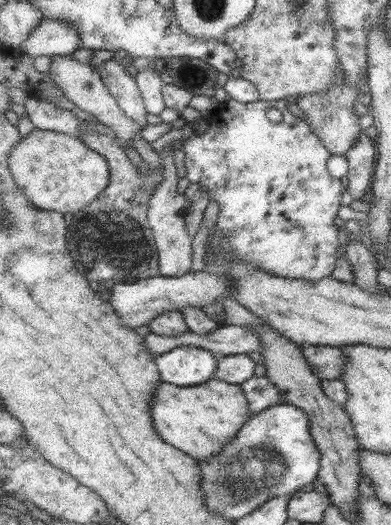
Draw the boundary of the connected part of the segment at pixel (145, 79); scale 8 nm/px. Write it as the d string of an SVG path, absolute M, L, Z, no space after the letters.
M146 67L137 73L135 78L146 103L148 113L161 115L163 111L166 111L168 108L166 106L164 87L167 83L163 79L162 73Z

